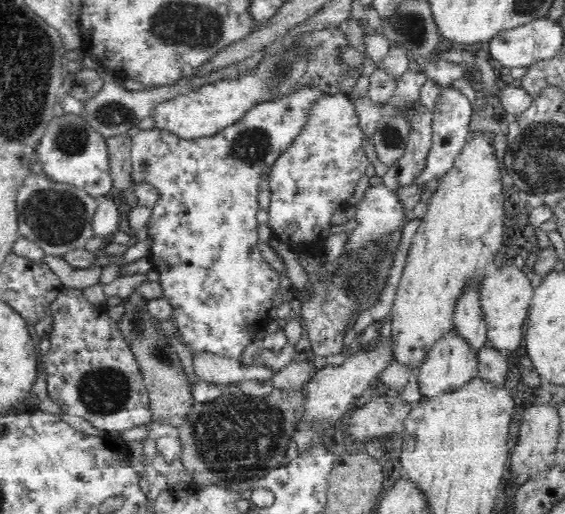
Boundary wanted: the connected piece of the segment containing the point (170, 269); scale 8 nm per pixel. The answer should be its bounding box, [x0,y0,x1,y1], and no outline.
[131,85,320,357]

